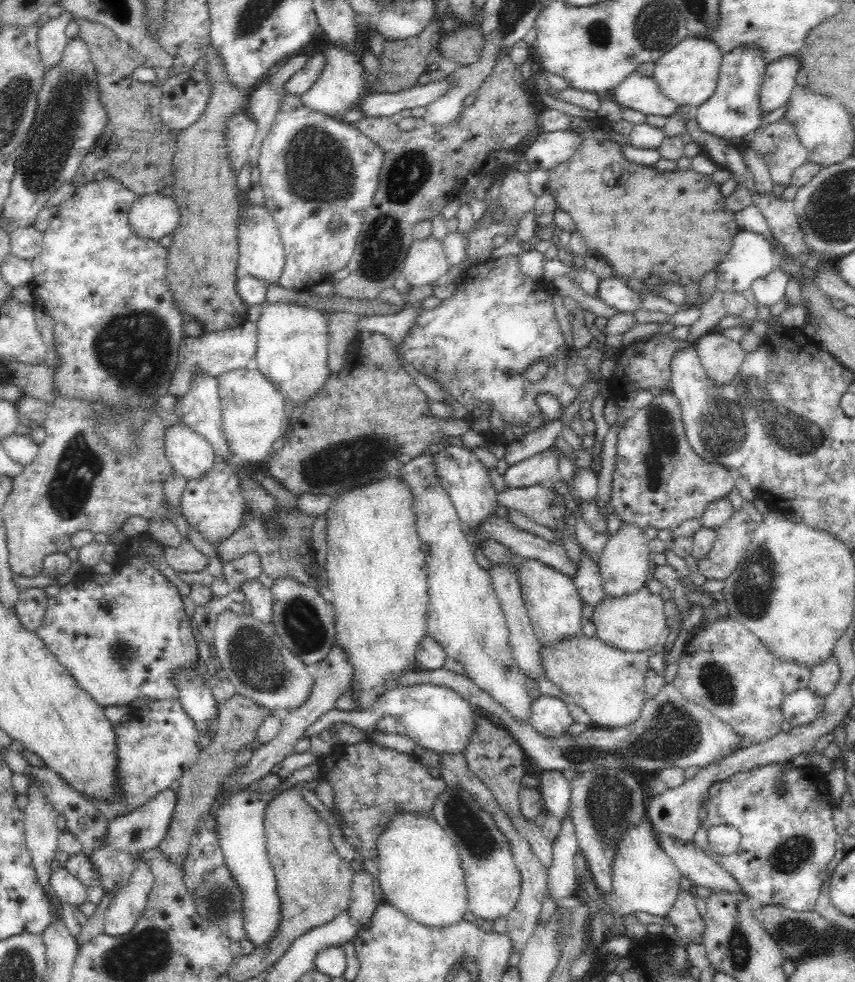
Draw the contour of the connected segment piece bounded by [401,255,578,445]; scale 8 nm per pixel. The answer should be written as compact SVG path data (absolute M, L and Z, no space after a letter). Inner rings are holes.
M507 255L469 266L469 268L464 271L464 276L456 281L456 291L450 298L441 300L440 304L433 309L420 310L420 314L418 314L418 318L416 318L416 324L414 324L414 327L409 331L409 334L406 335L406 338L404 338L401 348L404 358L408 360L408 362L411 362L412 365L416 367L416 370L420 371L423 375L433 378L436 382L439 382L440 386L451 398L454 398L458 404L461 404L466 409L467 414L470 414L472 418L479 418L481 414L480 409L475 406L476 401L481 400L491 403L492 408L490 411L488 435L491 441L500 442L502 445L507 445L522 439L524 436L532 435L536 430L539 430L540 426L546 424L547 418L540 410L538 403L536 403L536 398L538 398L540 394L550 393L554 395L563 408L568 408L568 406L578 398L578 389L566 382L566 355L568 346L564 341L564 337L562 337L563 334L559 322L554 315L554 305L551 302L550 296L547 294L547 285L541 280L532 280L530 277L521 273L519 257L520 255ZM542 360L548 363L548 370L539 381L532 382L522 375L526 372L528 366L532 366L534 362L542 362Z

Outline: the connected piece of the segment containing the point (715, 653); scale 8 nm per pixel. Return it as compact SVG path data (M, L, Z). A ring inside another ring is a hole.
M729 614L720 615L696 629L677 662L678 672L672 682L673 685L687 701L706 708L716 718L730 725L742 737L740 746L736 746L737 749L767 741L778 734L784 722L781 711L783 698L795 690L806 689L811 678L811 670L808 667L793 661L776 659L776 656L755 634L752 634L751 630Z

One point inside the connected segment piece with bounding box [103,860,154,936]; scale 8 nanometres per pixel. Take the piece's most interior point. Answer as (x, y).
(127, 905)

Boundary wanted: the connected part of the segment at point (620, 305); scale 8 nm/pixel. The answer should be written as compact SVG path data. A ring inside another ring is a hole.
M616 276L600 280L598 297L619 312L636 312L642 306L640 293L630 289L622 278Z

